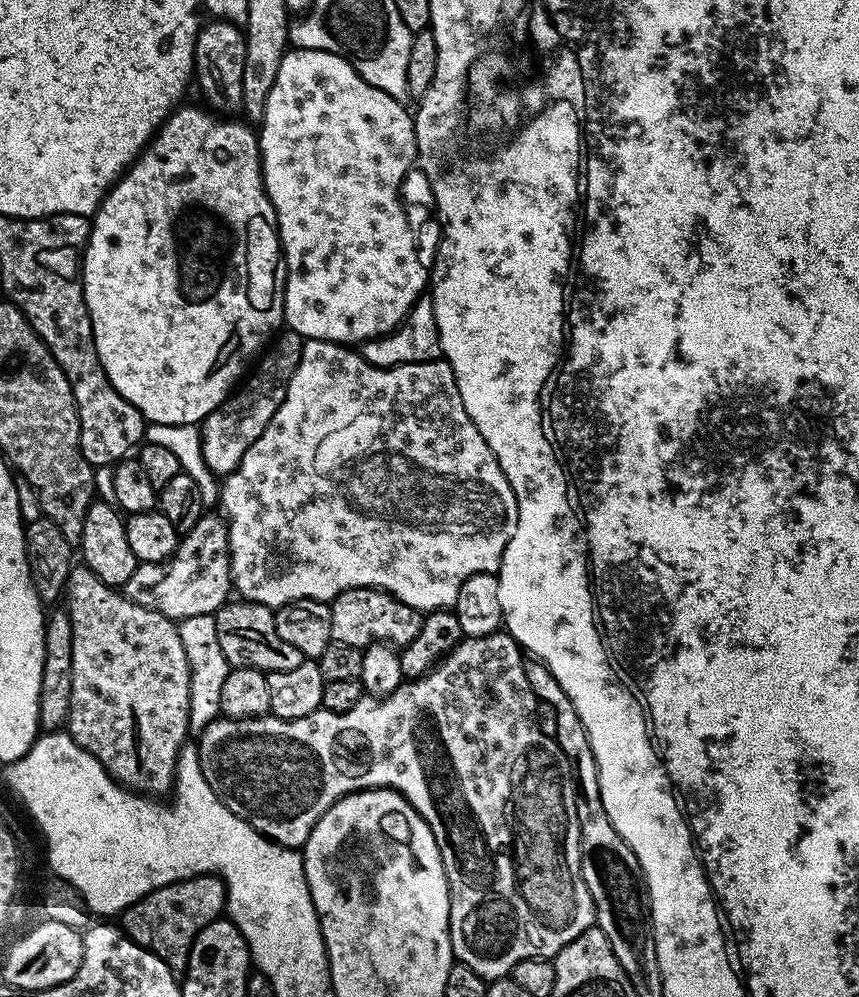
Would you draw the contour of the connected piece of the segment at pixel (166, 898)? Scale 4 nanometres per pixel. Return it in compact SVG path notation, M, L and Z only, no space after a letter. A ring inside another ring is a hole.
M191 876L188 880L179 880L173 884L156 888L150 895L142 897L129 908L125 908L122 913L122 919L124 919L122 927L135 944L150 950L150 954L154 954L158 958L162 958L162 962L166 962L166 966L171 972L180 974L188 966L194 938L198 938L198 934L210 922L221 919L227 903L228 895L219 876Z

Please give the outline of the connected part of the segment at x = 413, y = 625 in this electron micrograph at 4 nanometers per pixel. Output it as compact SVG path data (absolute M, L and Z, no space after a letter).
M351 588L335 596L330 603L333 641L361 650L381 642L402 649L414 640L424 621L424 616L415 608L406 606L381 588Z

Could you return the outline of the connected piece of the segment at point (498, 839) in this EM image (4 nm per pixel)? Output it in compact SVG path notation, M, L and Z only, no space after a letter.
M497 630L485 636L470 636L461 640L456 649L449 652L425 676L405 679L389 696L365 694L355 706L345 712L331 712L320 707L314 714L306 714L306 718L293 720L271 714L255 716L249 720L217 718L205 726L198 736L202 774L206 774L210 790L214 790L214 794L218 794L221 802L234 814L238 814L238 818L250 822L254 830L274 842L297 850L303 849L318 818L322 818L322 814L326 814L326 810L330 810L330 806L334 806L334 802L338 802L343 796L349 796L351 792L363 792L365 788L392 788L395 792L401 792L426 822L426 826L430 826L434 842L438 842L438 850L442 854L450 894L448 933L453 957L459 963L470 966L474 974L478 974L483 980L503 980L514 966L518 966L518 962L526 958L555 958L566 945L574 942L574 938L578 938L578 934L593 927L596 922L594 902L580 873L580 827L572 767L568 764L566 754L562 754L555 736L548 736L540 728L540 722L536 719L538 701L530 690L525 663L522 649L515 638L509 636L507 631Z

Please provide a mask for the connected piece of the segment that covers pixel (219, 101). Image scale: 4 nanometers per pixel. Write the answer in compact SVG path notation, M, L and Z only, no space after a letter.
M212 18L196 35L194 46L194 84L204 95L203 103L216 114L236 114L244 107L242 102L242 66L246 62L244 29L239 23Z

